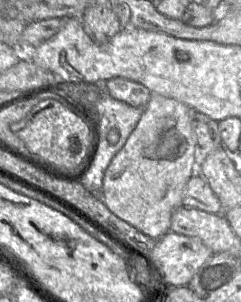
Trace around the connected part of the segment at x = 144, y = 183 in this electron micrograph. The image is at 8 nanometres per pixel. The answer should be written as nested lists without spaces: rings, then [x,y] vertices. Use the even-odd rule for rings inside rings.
[[[151,92],[136,128],[104,175],[99,196],[106,206],[156,240],[170,231],[172,213],[183,205],[187,182],[196,173],[196,138],[191,125],[194,112],[176,99]]]

